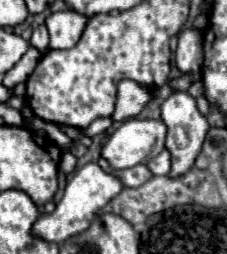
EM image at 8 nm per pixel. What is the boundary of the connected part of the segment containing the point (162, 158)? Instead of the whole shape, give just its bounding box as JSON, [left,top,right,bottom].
[148,148,170,176]

